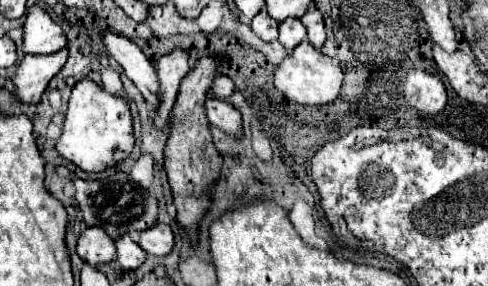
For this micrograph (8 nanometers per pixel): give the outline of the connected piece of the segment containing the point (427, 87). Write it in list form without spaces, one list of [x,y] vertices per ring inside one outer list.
[[[415,68],[405,80],[405,100],[423,114],[437,114],[447,106],[447,90],[439,76]]]

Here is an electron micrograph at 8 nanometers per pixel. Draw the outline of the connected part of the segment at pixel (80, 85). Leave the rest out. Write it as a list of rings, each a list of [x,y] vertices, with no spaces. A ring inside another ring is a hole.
[[[93,80],[77,82],[71,90],[63,132],[55,146],[57,152],[83,172],[101,172],[129,158],[133,146],[135,146],[133,120],[127,100],[105,92]]]

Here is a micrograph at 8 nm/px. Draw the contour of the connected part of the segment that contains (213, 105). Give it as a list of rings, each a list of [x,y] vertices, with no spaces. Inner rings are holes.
[[[209,94],[207,98],[207,118],[213,126],[221,128],[223,132],[231,134],[233,138],[243,136],[243,120],[241,114],[225,100],[219,100]]]

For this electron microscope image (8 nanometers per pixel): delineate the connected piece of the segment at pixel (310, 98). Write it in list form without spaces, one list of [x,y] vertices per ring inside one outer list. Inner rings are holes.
[[[303,40],[295,50],[283,58],[283,62],[275,68],[275,88],[285,94],[289,100],[295,100],[303,106],[321,106],[333,102],[339,96],[343,82],[343,72],[333,58],[321,54],[311,46],[311,42]]]

